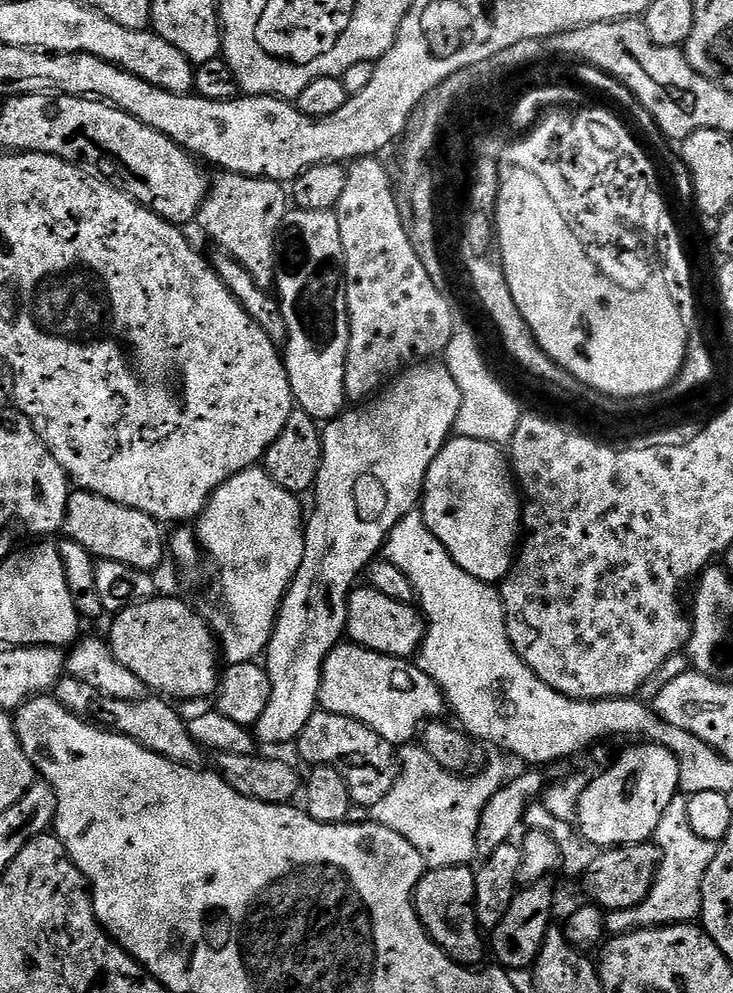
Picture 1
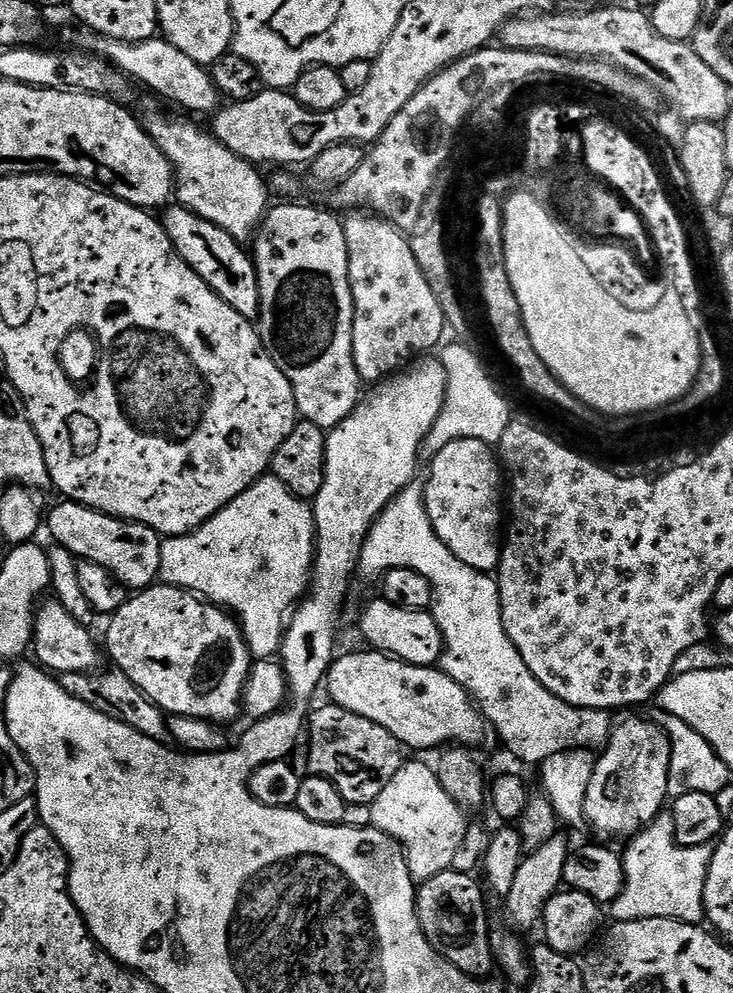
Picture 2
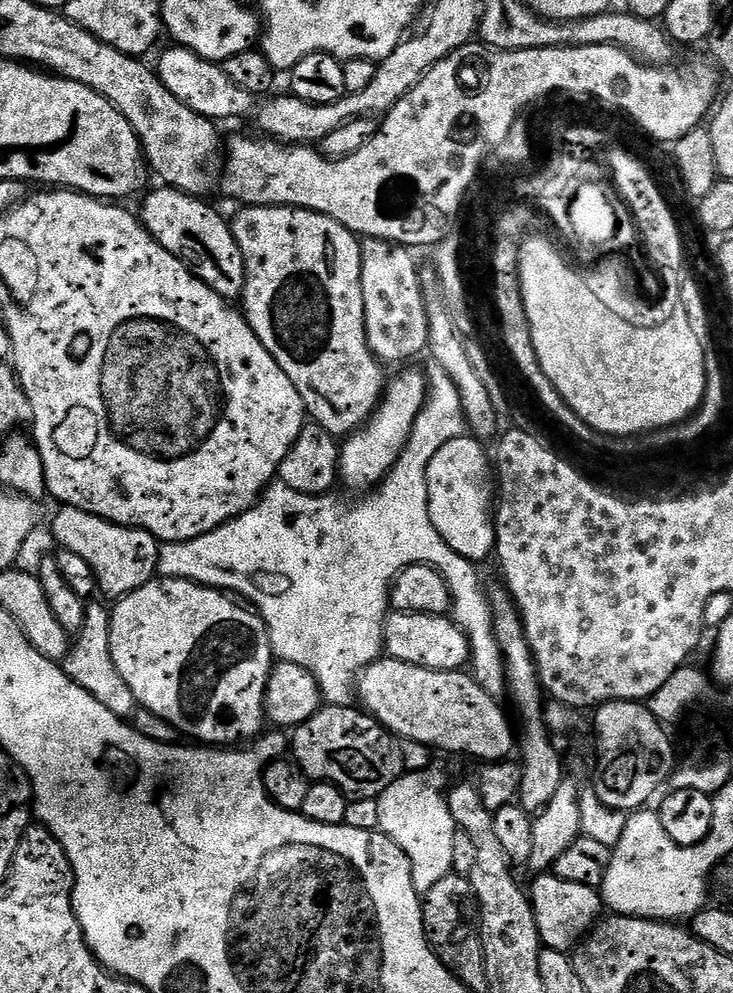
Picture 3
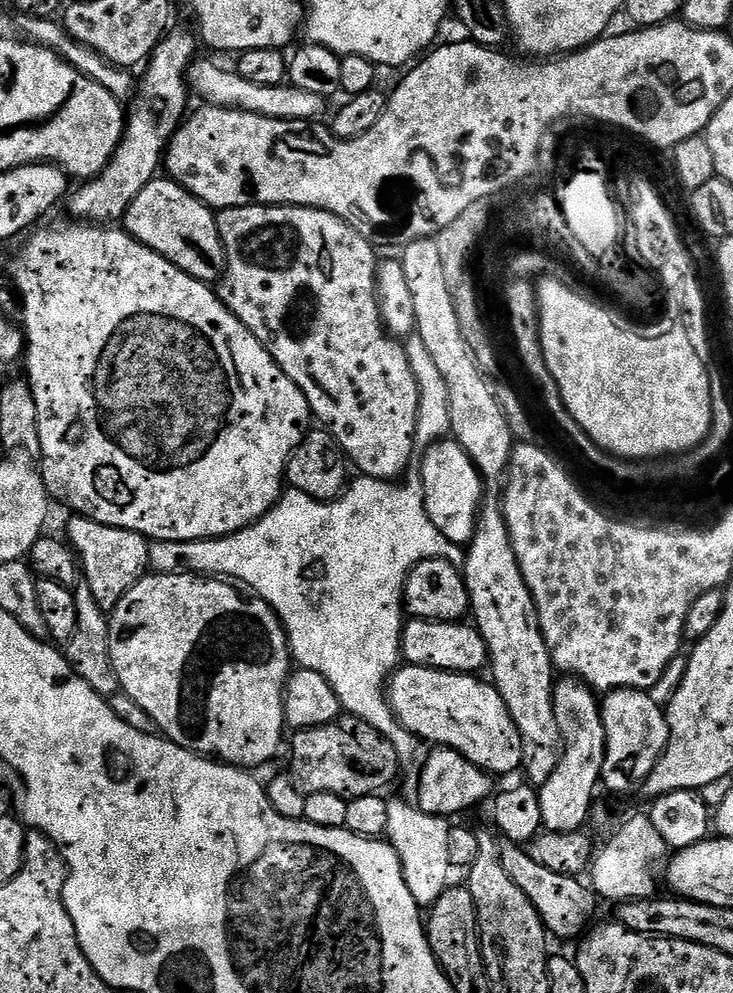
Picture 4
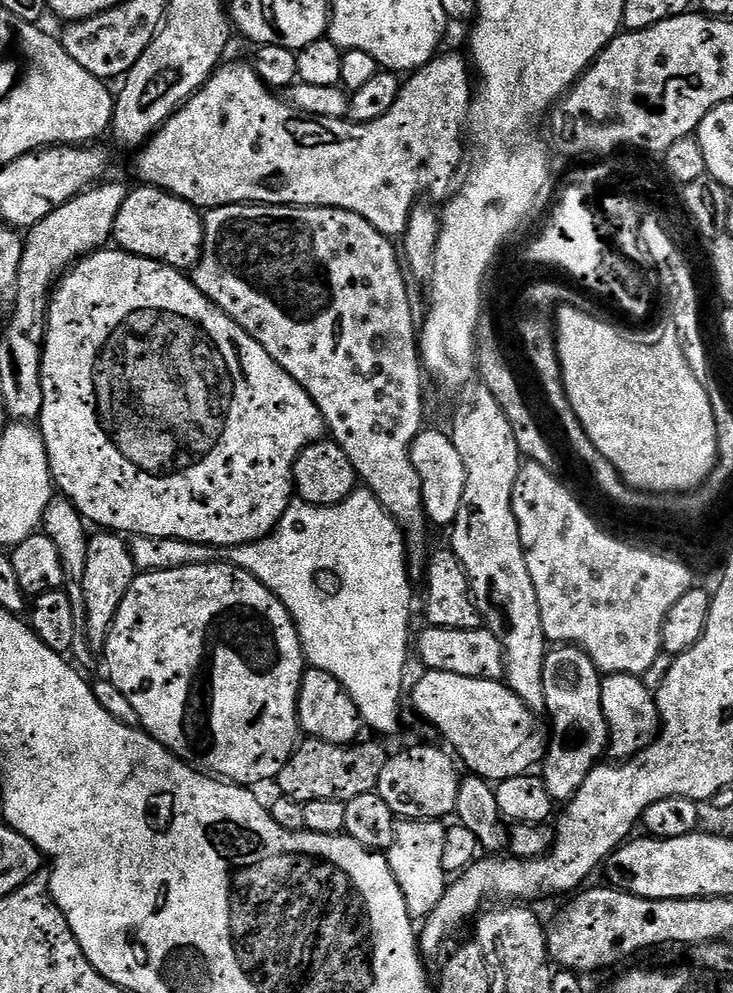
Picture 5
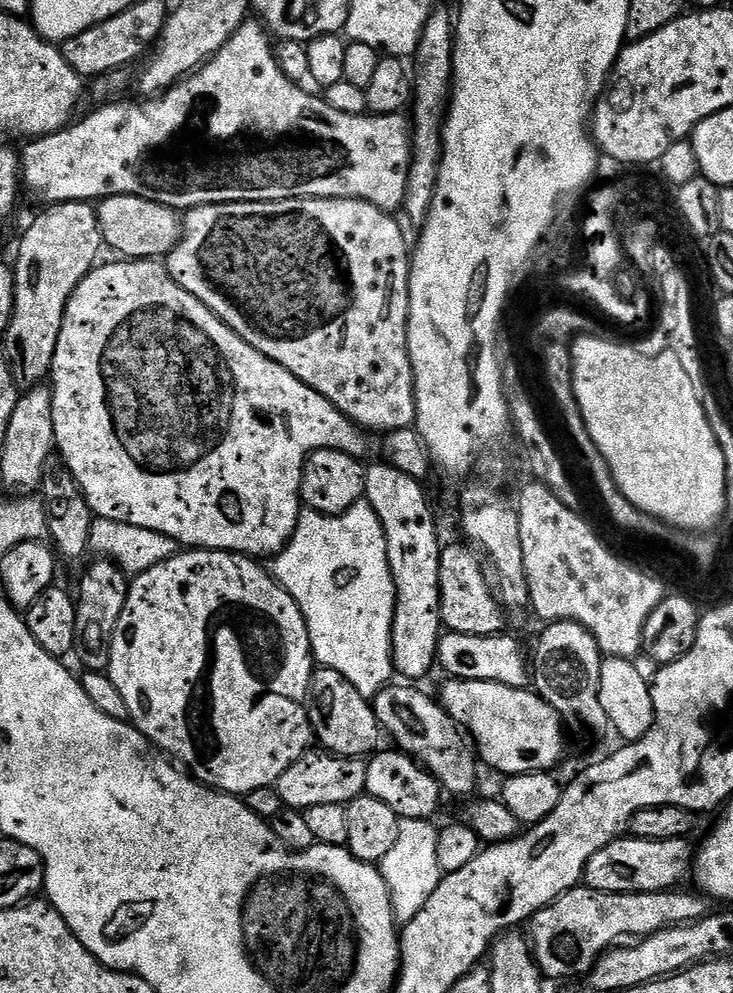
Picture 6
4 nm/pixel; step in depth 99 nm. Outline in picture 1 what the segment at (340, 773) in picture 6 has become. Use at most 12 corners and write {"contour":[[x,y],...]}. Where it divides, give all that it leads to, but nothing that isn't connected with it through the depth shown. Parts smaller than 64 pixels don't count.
{"contour":[[313,711],[298,747],[340,771],[353,805],[390,794],[402,760],[349,716]]}

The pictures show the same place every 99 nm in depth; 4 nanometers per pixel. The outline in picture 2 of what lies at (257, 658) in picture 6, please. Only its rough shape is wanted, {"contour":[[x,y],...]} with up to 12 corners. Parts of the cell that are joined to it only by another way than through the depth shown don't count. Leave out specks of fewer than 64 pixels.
{"contour":[[157,582],[108,624],[168,716],[227,725],[254,663],[225,609]]}

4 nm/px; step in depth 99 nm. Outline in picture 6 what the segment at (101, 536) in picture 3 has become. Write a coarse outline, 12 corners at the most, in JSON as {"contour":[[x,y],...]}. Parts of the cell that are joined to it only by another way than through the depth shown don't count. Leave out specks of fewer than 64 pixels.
{"contour":[[96,558],[74,596],[74,656],[107,673],[130,580]]}

